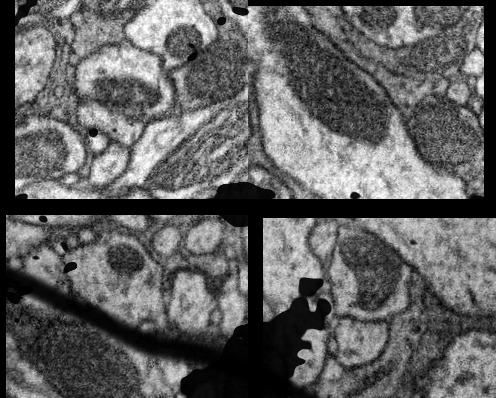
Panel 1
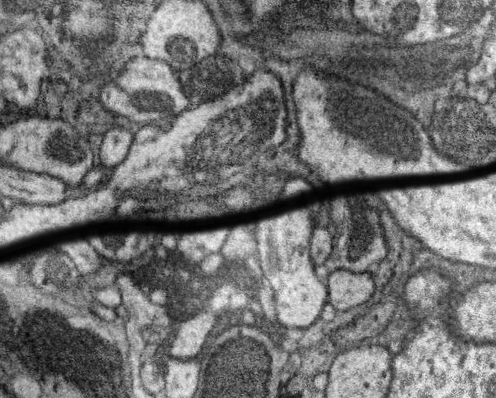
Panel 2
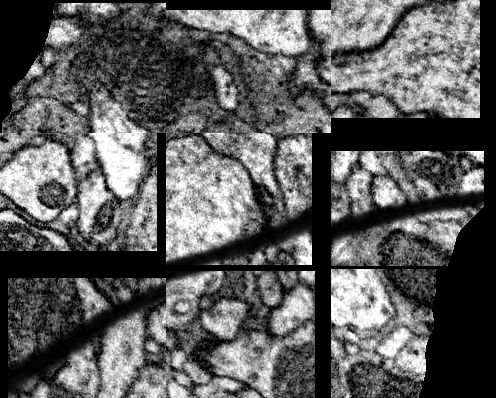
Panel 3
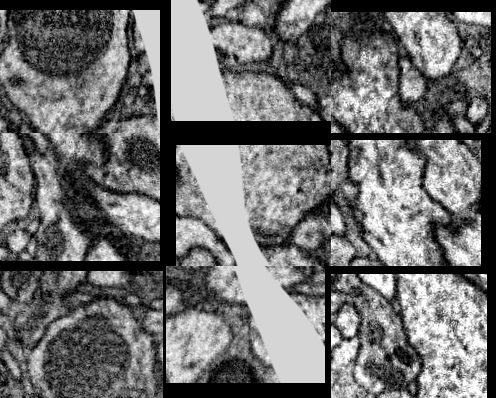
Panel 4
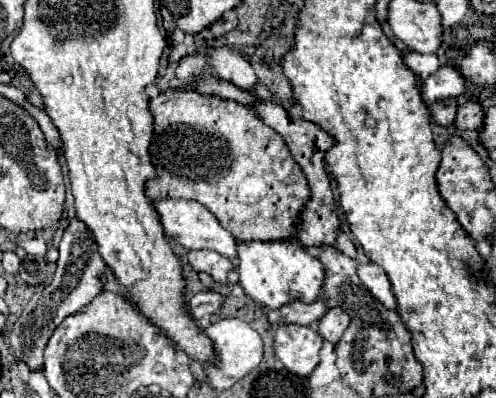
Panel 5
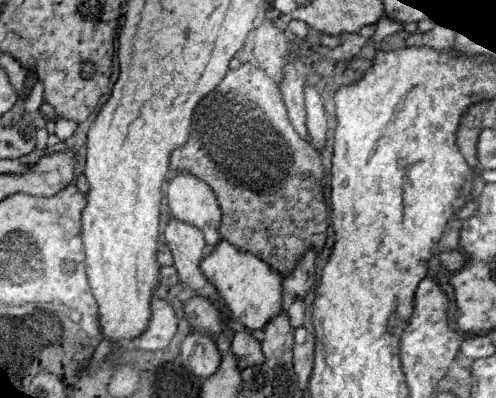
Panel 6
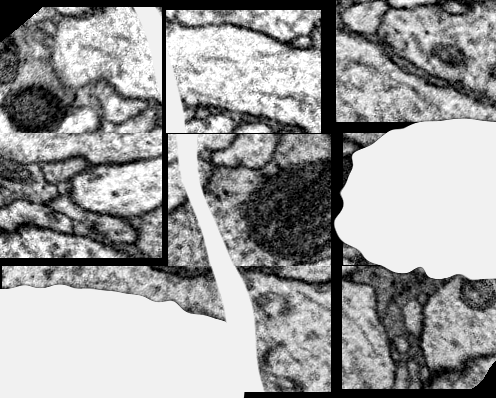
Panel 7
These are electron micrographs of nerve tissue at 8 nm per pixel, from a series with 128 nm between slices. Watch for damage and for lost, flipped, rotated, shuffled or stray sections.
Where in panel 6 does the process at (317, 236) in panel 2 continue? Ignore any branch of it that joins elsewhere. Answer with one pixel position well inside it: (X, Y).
(304, 343)

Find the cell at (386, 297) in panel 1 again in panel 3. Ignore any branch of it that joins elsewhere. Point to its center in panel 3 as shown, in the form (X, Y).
(360, 185)

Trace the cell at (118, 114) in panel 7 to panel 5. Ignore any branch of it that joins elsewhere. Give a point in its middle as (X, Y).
(239, 349)

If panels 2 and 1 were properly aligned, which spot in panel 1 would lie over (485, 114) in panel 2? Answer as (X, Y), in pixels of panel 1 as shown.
(463, 114)

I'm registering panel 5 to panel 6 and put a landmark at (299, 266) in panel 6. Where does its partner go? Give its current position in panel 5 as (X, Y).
(328, 225)

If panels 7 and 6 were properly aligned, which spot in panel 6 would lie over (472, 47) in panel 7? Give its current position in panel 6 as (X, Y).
(78, 42)

